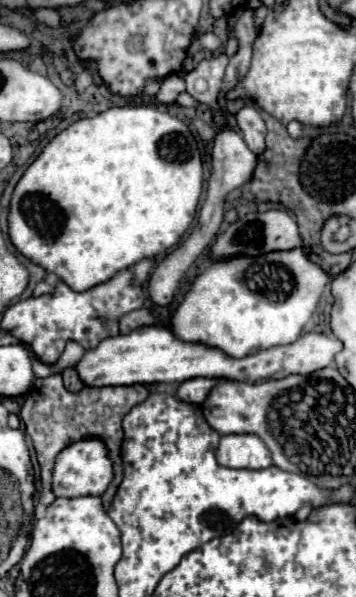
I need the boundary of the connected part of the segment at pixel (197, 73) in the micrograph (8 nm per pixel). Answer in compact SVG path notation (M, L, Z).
M226 53L222 55L216 55L212 59L202 59L194 65L192 71L178 71L176 75L184 79L186 83L186 91L196 99L196 101L202 101L206 105L210 105L214 109L214 117L216 117L216 123L224 125L226 123L226 115L218 109L216 105L216 99L218 99L218 93L222 89L222 79L224 79L224 71L226 71L226 65L228 65L228 57Z

